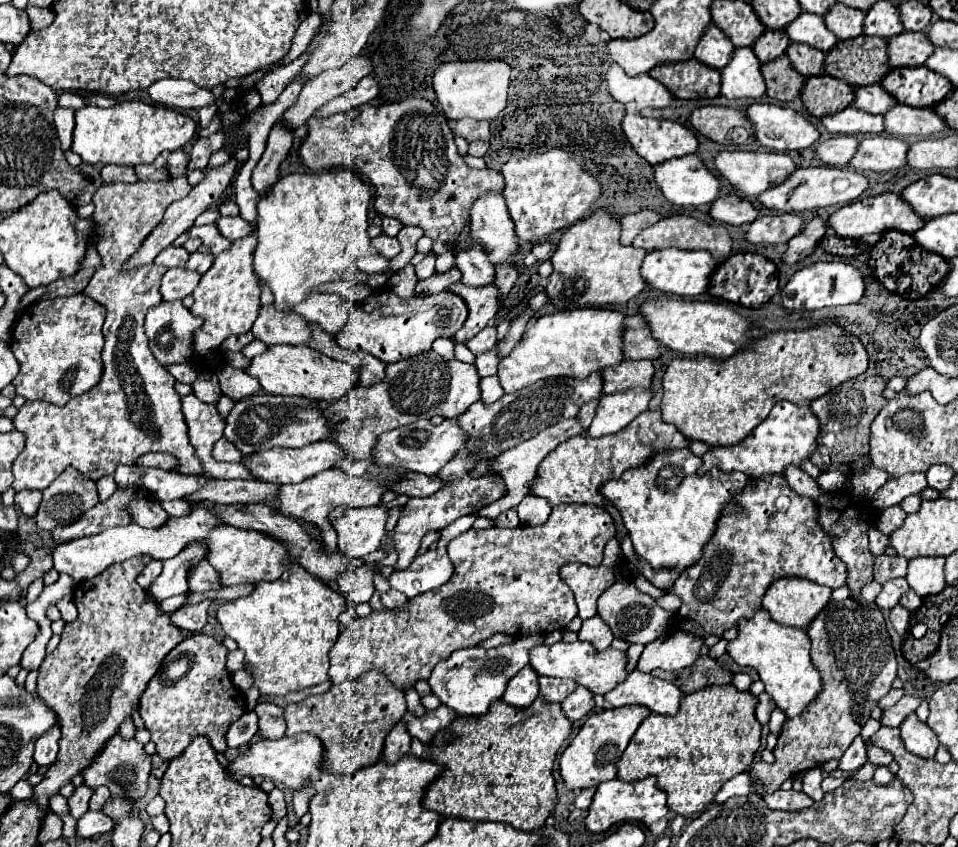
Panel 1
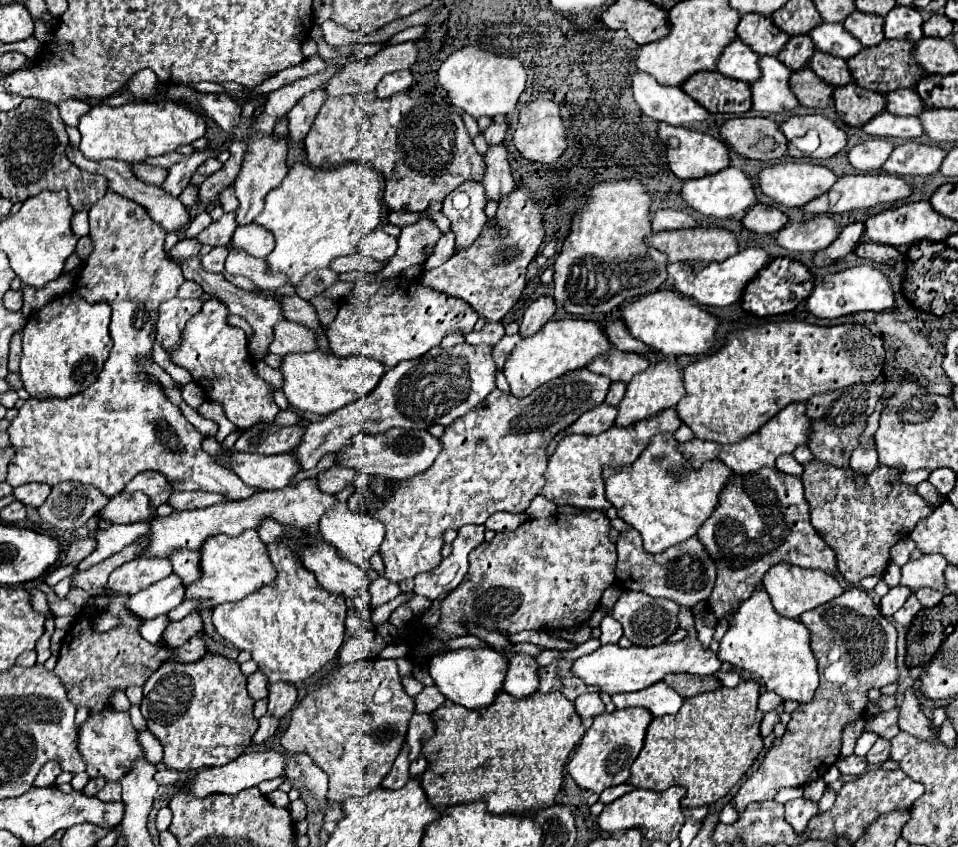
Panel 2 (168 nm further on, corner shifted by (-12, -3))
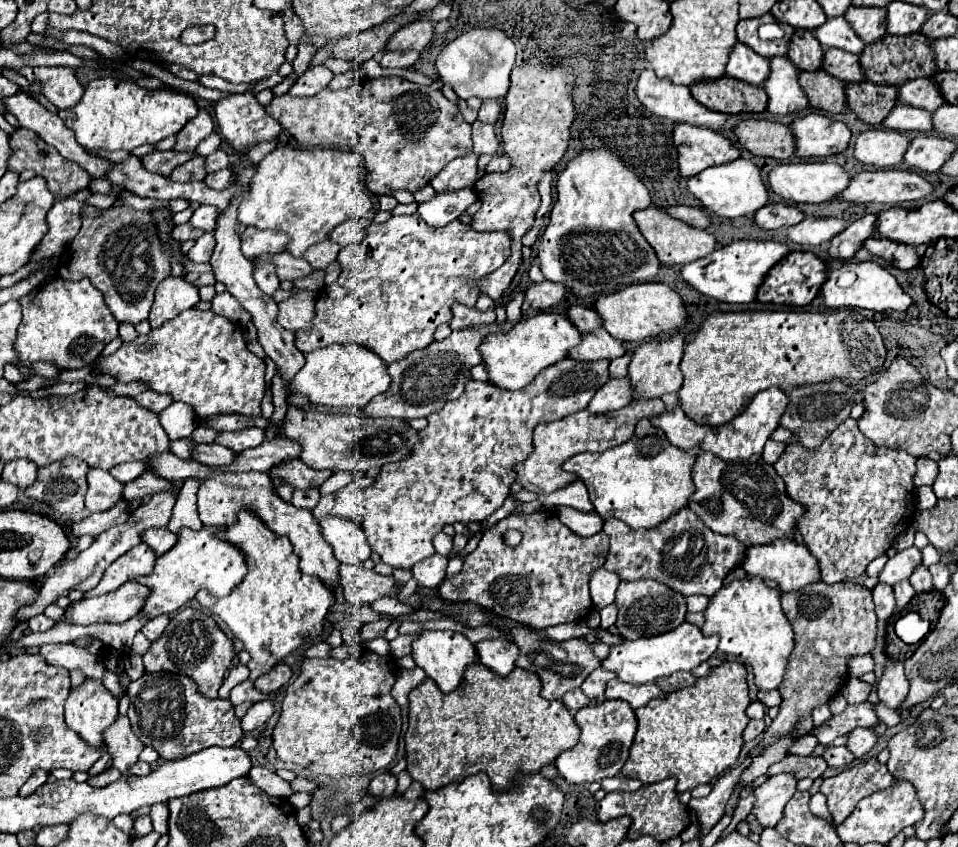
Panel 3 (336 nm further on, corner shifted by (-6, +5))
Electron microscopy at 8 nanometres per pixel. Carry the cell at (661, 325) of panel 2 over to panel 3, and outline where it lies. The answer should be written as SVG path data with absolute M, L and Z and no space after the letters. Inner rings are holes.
M660 282L632 284L614 294L602 294L594 302L594 310L602 320L602 328L618 340L648 340L672 334L686 322L686 308L680 296Z

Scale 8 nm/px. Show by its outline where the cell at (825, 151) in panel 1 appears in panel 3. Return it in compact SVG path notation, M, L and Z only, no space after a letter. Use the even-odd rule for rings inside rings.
M872 128L862 132L854 146L854 158L876 168L892 168L904 160L910 138L896 130Z

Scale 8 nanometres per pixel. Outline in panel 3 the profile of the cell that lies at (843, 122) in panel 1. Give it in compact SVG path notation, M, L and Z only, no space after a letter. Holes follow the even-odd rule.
M896 104L890 116L884 120L884 126L890 130L902 130L902 132L932 132L932 112L914 108L914 106L904 106Z

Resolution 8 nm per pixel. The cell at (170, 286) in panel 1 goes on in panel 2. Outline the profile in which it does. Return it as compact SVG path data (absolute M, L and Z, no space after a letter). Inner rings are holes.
M184 280L184 284L178 288L176 296L178 298L202 298L204 296L204 288L196 280Z

